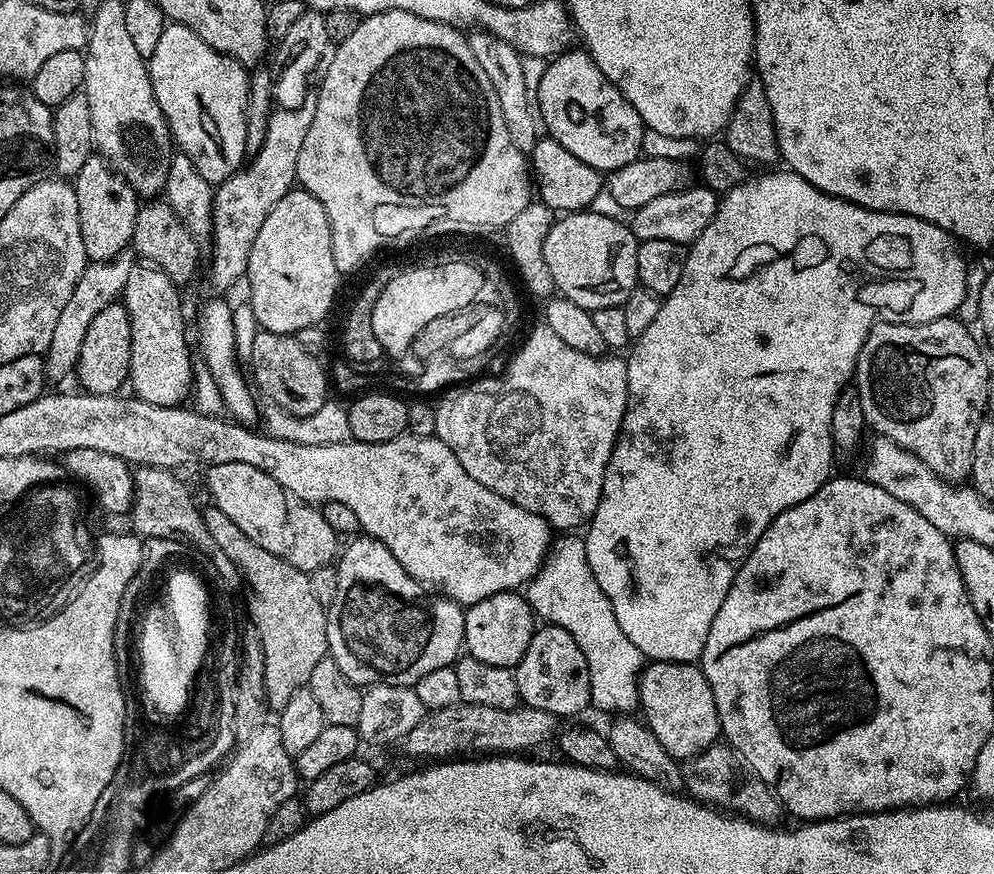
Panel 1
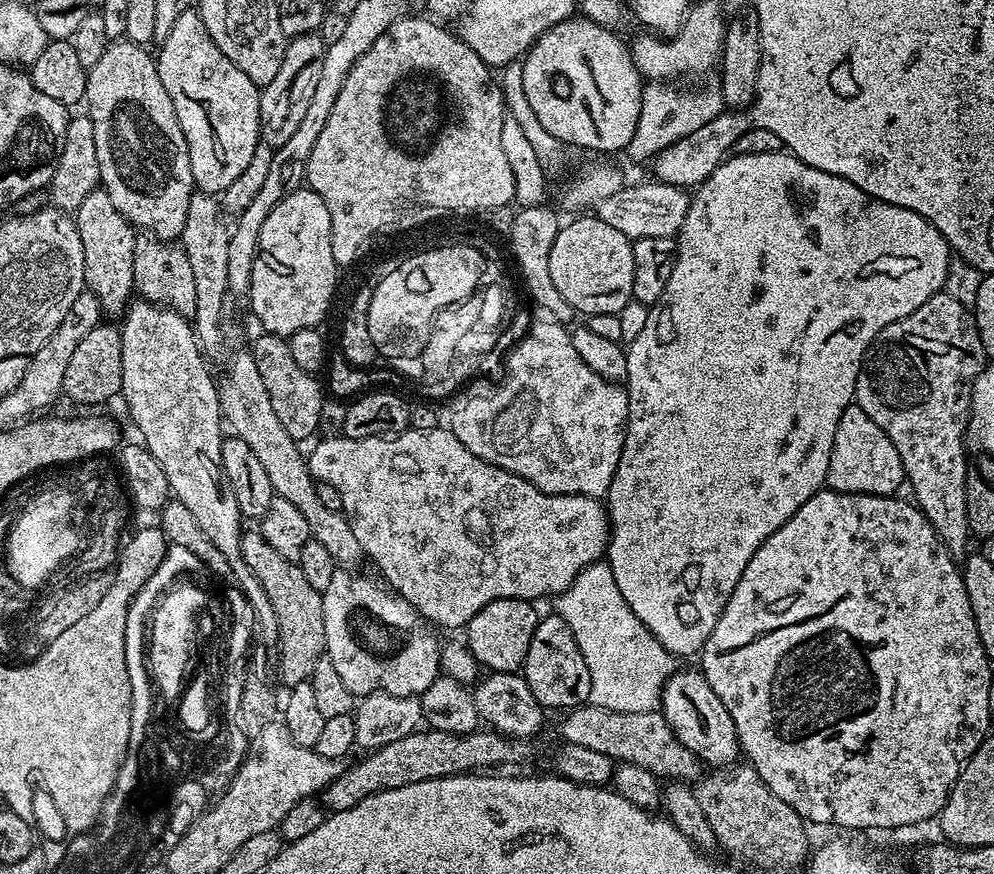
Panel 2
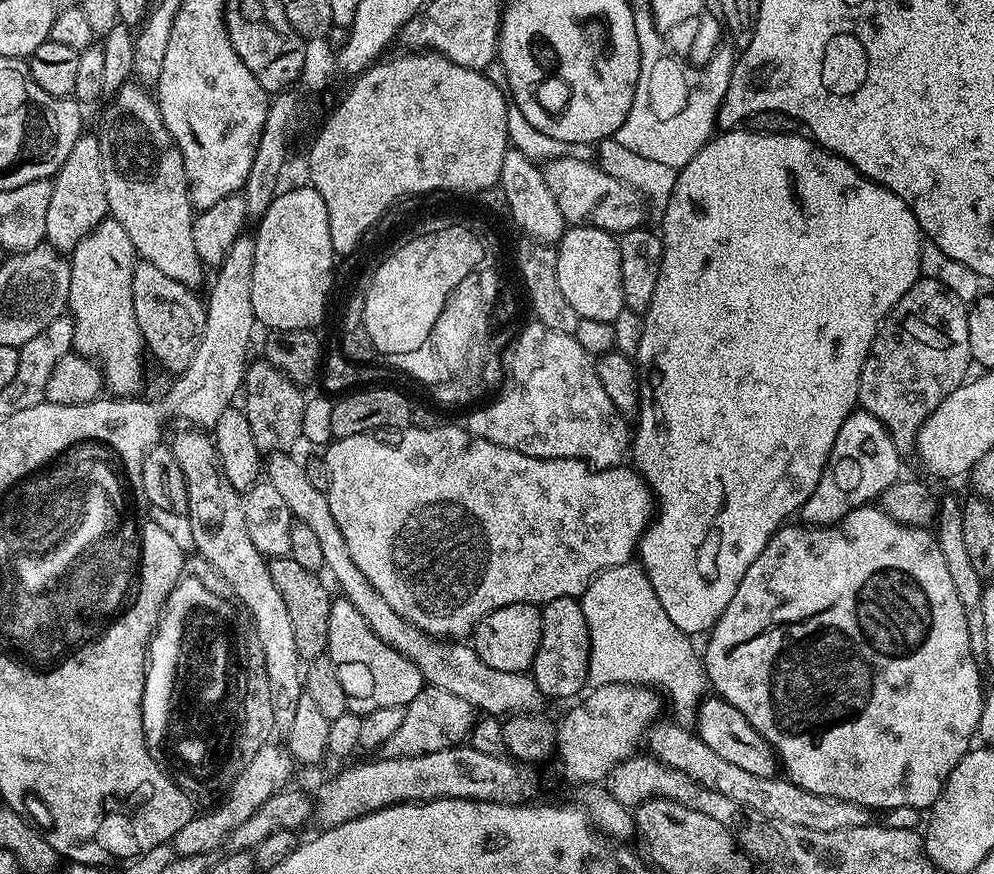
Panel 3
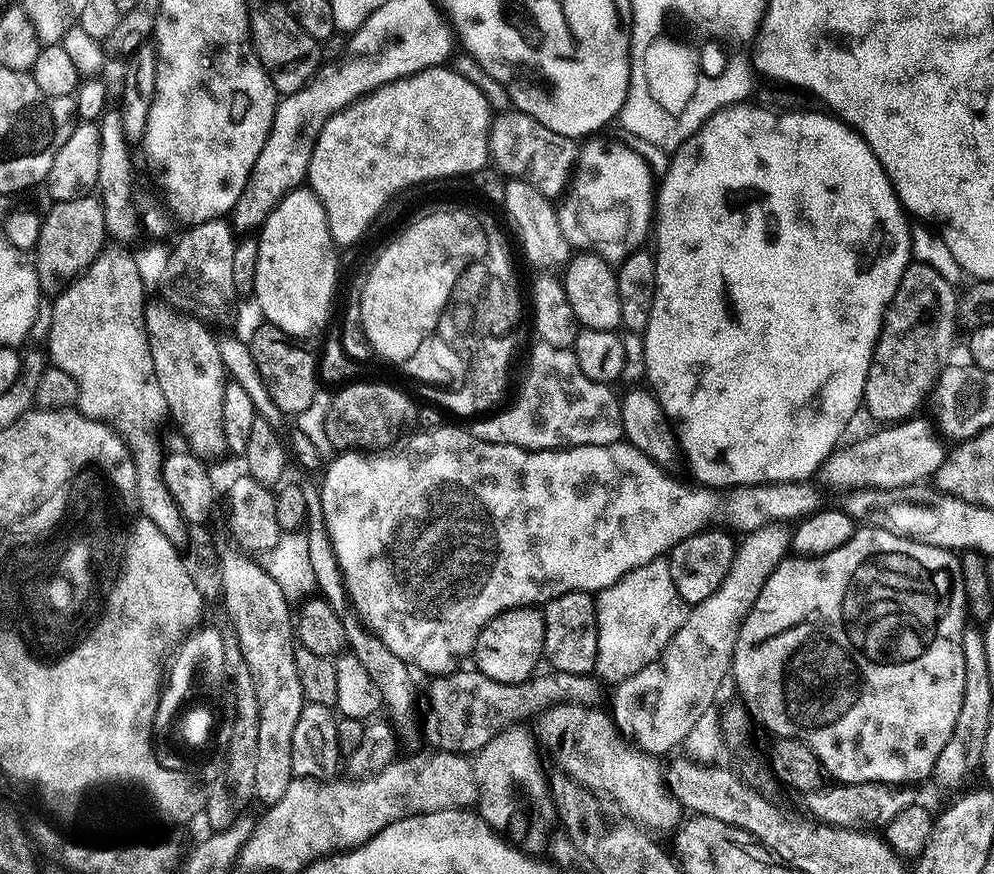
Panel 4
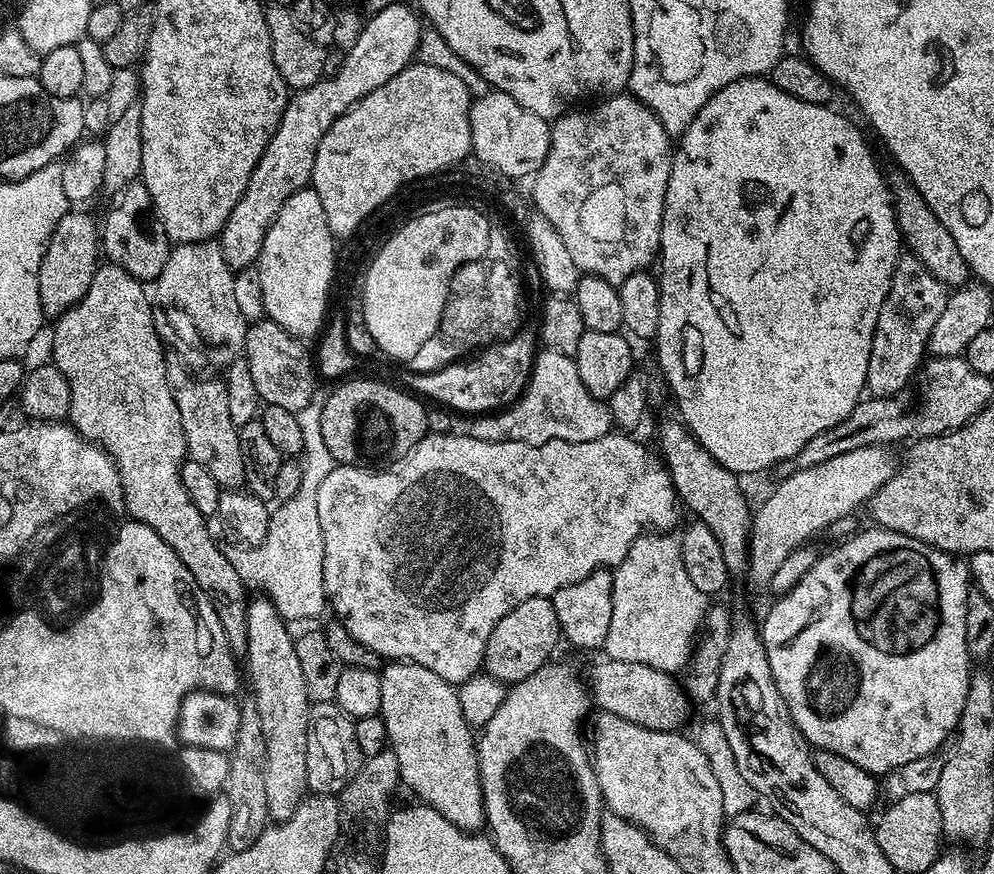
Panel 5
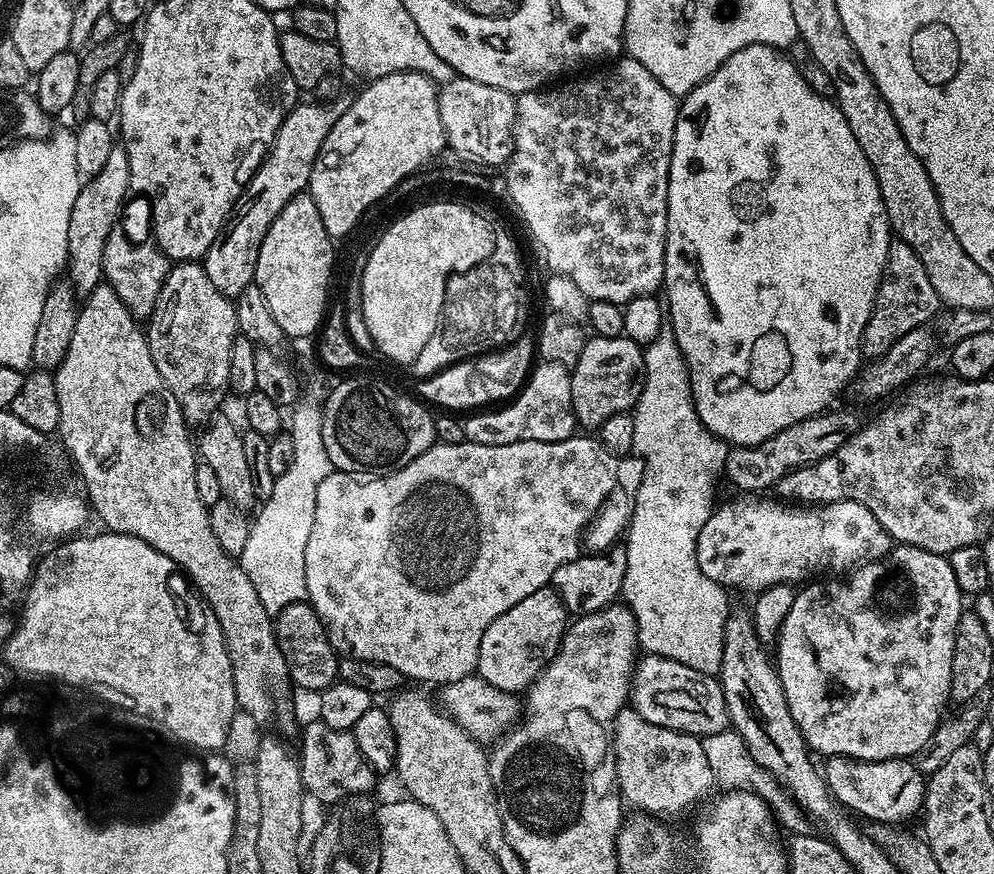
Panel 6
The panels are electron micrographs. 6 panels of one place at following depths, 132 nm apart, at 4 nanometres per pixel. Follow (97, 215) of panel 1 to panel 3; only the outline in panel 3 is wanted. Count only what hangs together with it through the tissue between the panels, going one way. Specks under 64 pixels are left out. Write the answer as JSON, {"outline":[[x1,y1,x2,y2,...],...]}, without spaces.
{"outline":[[105,218,103,222,70,254,70,294,68,295,67,315,72,317,74,326,73,349,80,356,94,360,104,376,104,382,109,392,116,398,132,398,144,384,144,356,146,345,138,330,138,318,134,318,134,298,132,283,134,270,138,263,135,244,130,240,126,230,116,220]]}

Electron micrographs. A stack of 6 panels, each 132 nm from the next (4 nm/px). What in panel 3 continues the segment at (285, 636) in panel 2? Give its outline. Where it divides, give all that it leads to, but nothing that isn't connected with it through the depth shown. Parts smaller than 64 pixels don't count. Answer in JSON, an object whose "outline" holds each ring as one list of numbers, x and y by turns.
{"outline":[[289,555,271,557,268,569,270,578,274,578,274,586,278,586,278,594,282,594,282,602,292,623,294,646,298,646,301,661,317,660,328,650,330,606,334,599,333,593,328,593,329,585,324,585,317,573,298,566,298,562,294,562]]}

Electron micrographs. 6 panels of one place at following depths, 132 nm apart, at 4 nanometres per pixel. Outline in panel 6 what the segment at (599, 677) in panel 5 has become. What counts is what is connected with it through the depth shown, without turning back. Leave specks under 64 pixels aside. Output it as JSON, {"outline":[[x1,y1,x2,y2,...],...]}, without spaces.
{"outline":[[646,654,637,659,629,701,646,722,689,733,691,736,703,738,731,727,719,679,660,655]]}

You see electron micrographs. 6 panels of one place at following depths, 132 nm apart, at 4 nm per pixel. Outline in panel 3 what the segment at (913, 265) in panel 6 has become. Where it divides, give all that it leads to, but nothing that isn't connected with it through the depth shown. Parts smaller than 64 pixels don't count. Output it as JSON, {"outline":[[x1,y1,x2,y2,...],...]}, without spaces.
{"outline":[[921,278,914,286,910,286,910,290,906,290,906,294,902,294,900,301,888,311,884,323,876,329,876,337,862,366,859,407,874,414,874,418,878,418,882,426,886,426,901,457,911,457,920,427,943,402,946,394,950,394,959,384,969,379,968,367,973,367,973,364,966,304,942,282]]}

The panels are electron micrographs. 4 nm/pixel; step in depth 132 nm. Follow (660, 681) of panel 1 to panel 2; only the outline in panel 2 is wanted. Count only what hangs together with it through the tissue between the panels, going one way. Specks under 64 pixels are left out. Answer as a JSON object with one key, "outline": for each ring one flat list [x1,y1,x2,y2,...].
{"outline":[[673,672,670,679,664,683,659,711,664,713,664,721,670,726,670,730,674,730,678,742,682,742,682,746,686,746,686,750,693,752,705,765,732,766,741,759,734,718,730,718,718,694,710,690,710,682,706,682,703,672]]}

